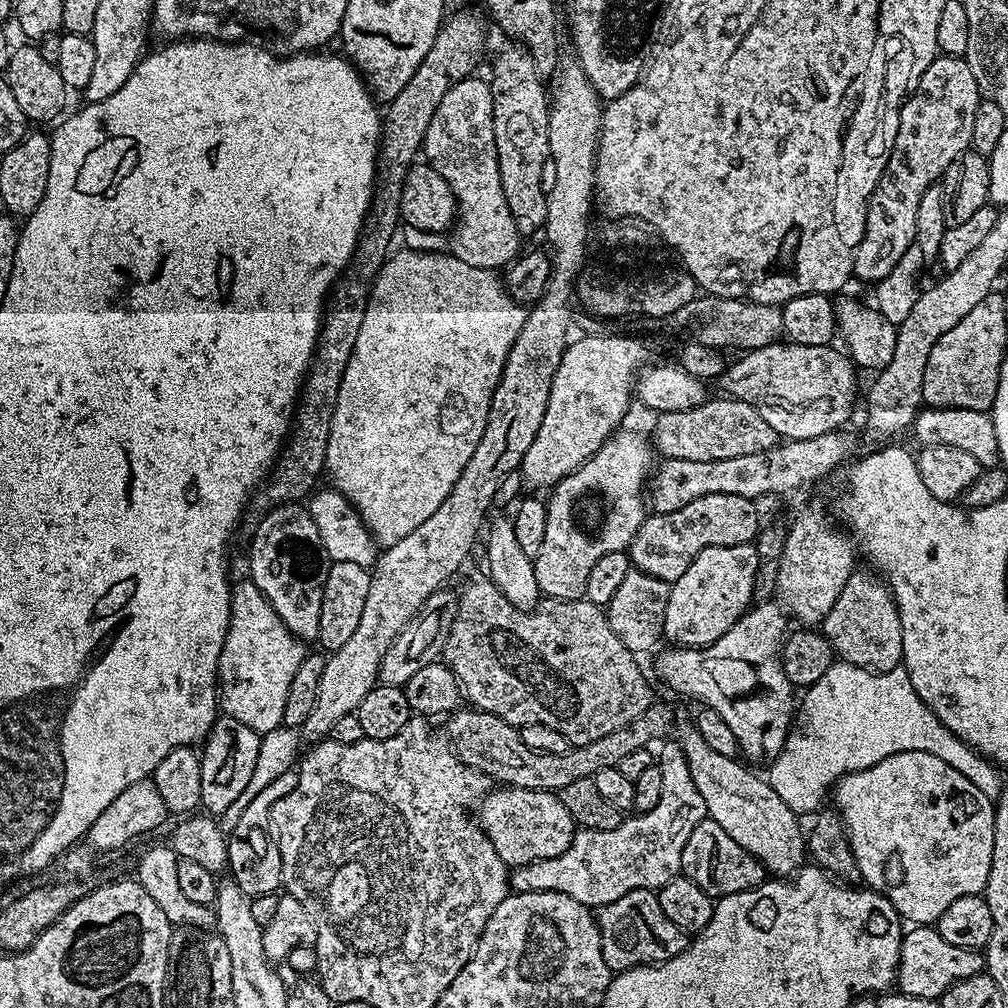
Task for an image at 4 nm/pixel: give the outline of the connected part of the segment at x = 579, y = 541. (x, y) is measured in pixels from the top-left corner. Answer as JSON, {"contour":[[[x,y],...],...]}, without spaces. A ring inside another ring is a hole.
{"contour":[[[626,427],[614,431],[592,457],[561,478],[551,489],[552,497],[547,497],[546,538],[534,557],[536,581],[545,597],[581,599],[594,562],[602,554],[625,551],[642,526],[646,509],[640,495],[652,468],[654,444]]]}

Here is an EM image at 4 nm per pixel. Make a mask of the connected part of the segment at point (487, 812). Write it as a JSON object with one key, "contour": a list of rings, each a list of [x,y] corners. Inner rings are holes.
{"contour":[[[505,787],[490,793],[480,804],[480,824],[488,835],[487,843],[498,854],[503,864],[518,869],[525,864],[532,864],[535,860],[545,860],[565,852],[574,835],[574,821],[570,810],[562,806],[559,795],[555,791],[542,789]]]}

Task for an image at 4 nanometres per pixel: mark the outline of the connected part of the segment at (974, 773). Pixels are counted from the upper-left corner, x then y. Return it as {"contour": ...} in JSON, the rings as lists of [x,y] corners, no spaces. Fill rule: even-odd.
{"contour":[[[835,662],[830,669],[822,674],[822,678],[806,688],[804,696],[804,712],[808,715],[808,736],[813,740],[813,752],[803,752],[800,744],[794,738],[784,743],[783,750],[775,757],[769,765],[770,770],[766,773],[768,784],[778,794],[778,798],[797,814],[807,814],[821,807],[820,799],[824,791],[831,789],[834,782],[839,781],[841,776],[850,772],[861,772],[863,768],[874,766],[882,762],[882,758],[890,758],[903,752],[925,752],[932,754],[934,758],[940,758],[962,778],[970,778],[982,794],[989,798],[995,797],[1000,788],[998,776],[995,772],[993,761],[987,756],[980,755],[976,749],[959,740],[955,734],[936,717],[932,709],[925,706],[922,698],[914,690],[907,671],[897,666],[889,669],[888,672],[877,672],[871,668],[859,668],[853,664]]]}

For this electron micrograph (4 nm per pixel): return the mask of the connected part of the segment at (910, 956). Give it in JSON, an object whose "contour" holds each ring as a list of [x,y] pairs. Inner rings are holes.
{"contour":[[[916,926],[903,933],[900,941],[900,966],[896,969],[899,991],[906,996],[936,1000],[958,981],[981,975],[986,968],[983,951],[962,946],[950,946],[946,938],[936,933],[935,927]],[[912,931],[912,932],[908,932]]]}

